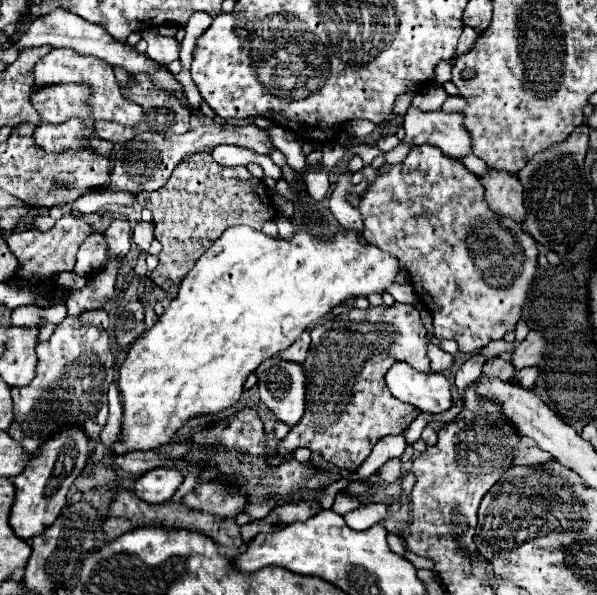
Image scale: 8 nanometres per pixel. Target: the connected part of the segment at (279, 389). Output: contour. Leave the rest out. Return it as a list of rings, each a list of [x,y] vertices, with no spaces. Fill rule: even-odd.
[[[279,356],[267,358],[265,362],[261,362],[261,366],[255,370],[259,382],[259,396],[265,402],[265,406],[275,414],[277,420],[285,422],[285,424],[297,424],[297,420],[301,420],[303,410],[305,410],[305,372],[303,366],[297,362],[289,362],[283,360]]]

